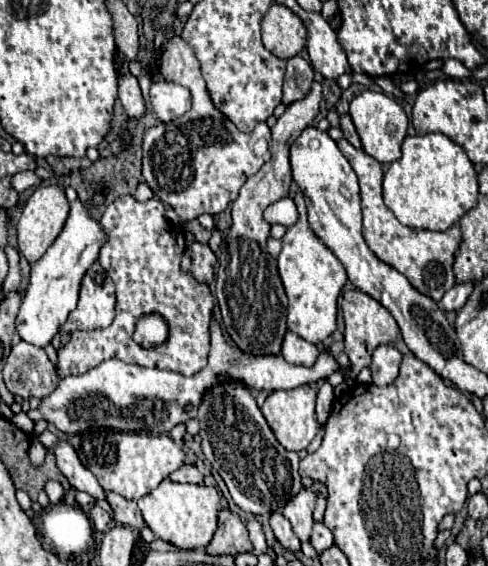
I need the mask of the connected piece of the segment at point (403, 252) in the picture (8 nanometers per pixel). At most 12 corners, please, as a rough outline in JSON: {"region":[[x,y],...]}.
{"region":[[338,142],[360,182],[364,240],[440,302],[454,286],[460,226],[402,226],[382,200],[384,166]]}

